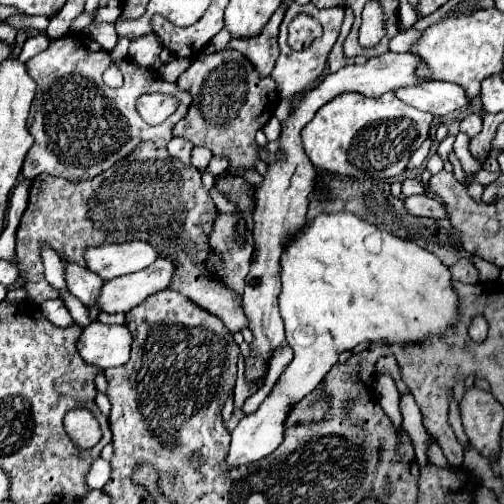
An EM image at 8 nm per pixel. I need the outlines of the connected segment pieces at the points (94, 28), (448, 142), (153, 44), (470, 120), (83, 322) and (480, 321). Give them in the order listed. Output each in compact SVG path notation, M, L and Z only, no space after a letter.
M93 21L89 27L83 29L83 33L89 39L97 41L105 51L111 51L115 47L115 43L117 43L117 33L115 33L115 25L113 23L95 23Z
M449 135L445 141L439 143L439 149L437 149L437 155L445 161L445 169L447 171L451 171L451 165L447 165L447 163L449 163L449 151L453 151L453 141L455 141L455 137Z
M147 35L147 37L139 37L135 41L131 41L129 45L129 55L131 59L137 61L137 65L143 65L143 69L161 69L161 41L157 35Z
M467 115L463 121L461 121L461 131L467 133L469 137L475 137L483 127L483 119L479 115Z
M61 291L61 299L63 299L65 307L69 309L69 313L71 313L71 317L73 317L73 321L75 321L77 325L87 327L87 325L91 323L91 319L89 319L89 309L87 309L77 297L73 297L69 291Z
M475 317L473 319L473 323L469 327L469 337L473 341L477 341L477 343L485 341L485 337L487 337L487 321L485 321L485 317Z

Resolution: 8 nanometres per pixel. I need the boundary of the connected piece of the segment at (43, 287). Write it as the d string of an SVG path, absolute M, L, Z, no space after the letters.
M139 143L139 147L131 155L127 155L123 161L115 163L111 169L103 171L101 175L89 181L67 181L53 175L39 175L31 185L29 205L17 227L17 263L21 267L21 273L27 277L25 289L29 293L29 301L41 303L45 299L59 297L59 291L45 281L41 245L49 245L51 249L55 249L57 255L61 255L61 259L65 259L67 263L75 263L87 269L83 261L83 253L91 245L111 245L111 243L127 243L127 241L141 239L151 243L161 257L175 259L177 273L169 285L171 289L189 297L203 309L215 313L231 333L241 331L243 327L247 327L247 315L243 313L241 295L237 295L223 283L211 279L203 269L203 261L209 253L207 233L211 231L213 219L215 219L215 205L209 193L201 185L201 171L195 167L185 167L177 159L169 157L167 149L157 149L153 143Z

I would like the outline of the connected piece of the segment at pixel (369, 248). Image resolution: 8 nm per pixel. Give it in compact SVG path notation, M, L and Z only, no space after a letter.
M323 213L311 225L307 225L295 241L291 241L281 257L281 317L285 321L287 343L295 357L289 367L277 379L271 395L259 405L259 409L243 417L231 433L231 449L227 455L227 467L243 467L273 453L283 441L287 411L313 391L327 371L337 363L343 351L353 351L359 343L421 343L427 337L447 333L455 329L461 315L461 301L453 287L453 277L447 265L443 265L433 253L421 249L411 241L403 241L387 231L377 229L355 217L353 213Z

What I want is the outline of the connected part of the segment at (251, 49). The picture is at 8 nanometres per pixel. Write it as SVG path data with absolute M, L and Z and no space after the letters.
M281 5L277 9L277 13L265 25L261 35L251 37L251 39L231 39L229 41L231 49L237 49L251 61L251 65L255 65L259 77L269 77L273 71L273 65L279 57L279 45L277 45L275 37L279 33L283 13L285 13L285 5Z

